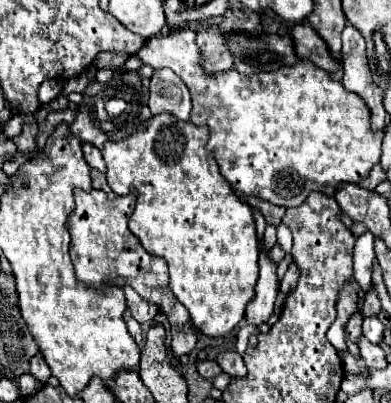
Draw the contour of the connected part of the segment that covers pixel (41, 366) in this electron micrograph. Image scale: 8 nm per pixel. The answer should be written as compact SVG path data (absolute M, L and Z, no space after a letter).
M38 354L38 356L34 356L34 360L30 360L30 374L34 374L40 382L48 382L48 378L50 378L50 368L48 368L48 364L46 364L46 360Z

